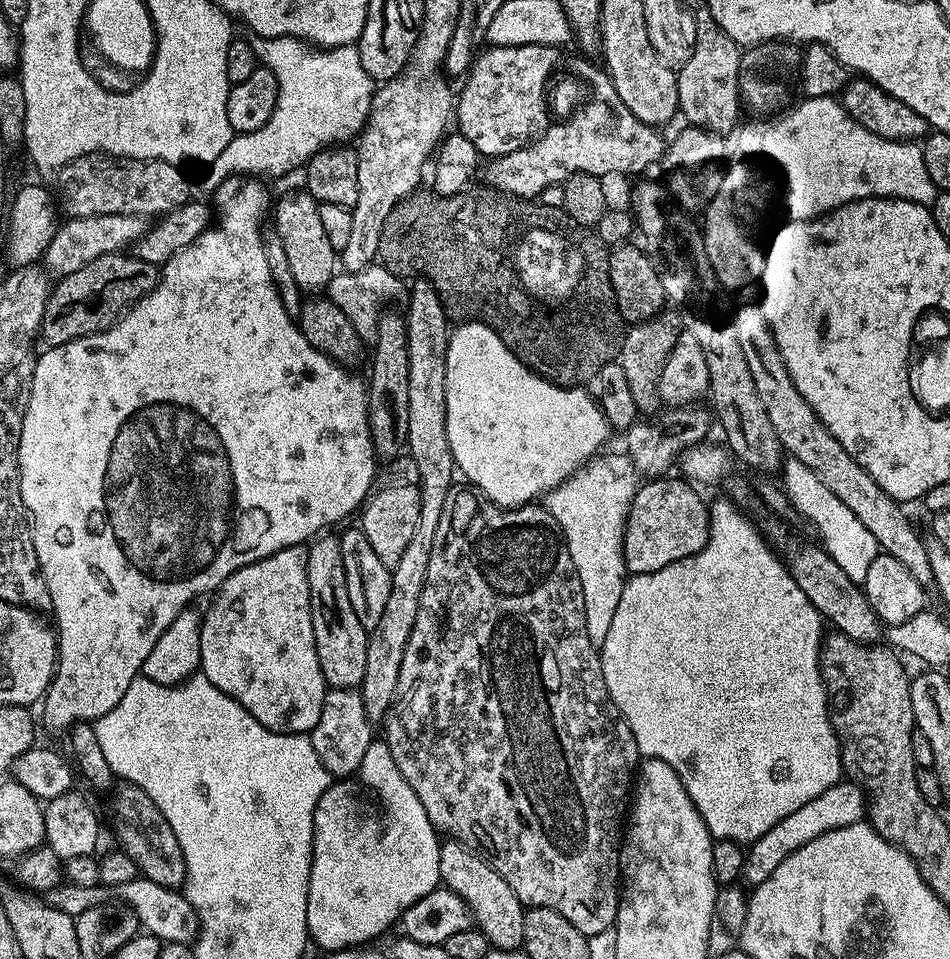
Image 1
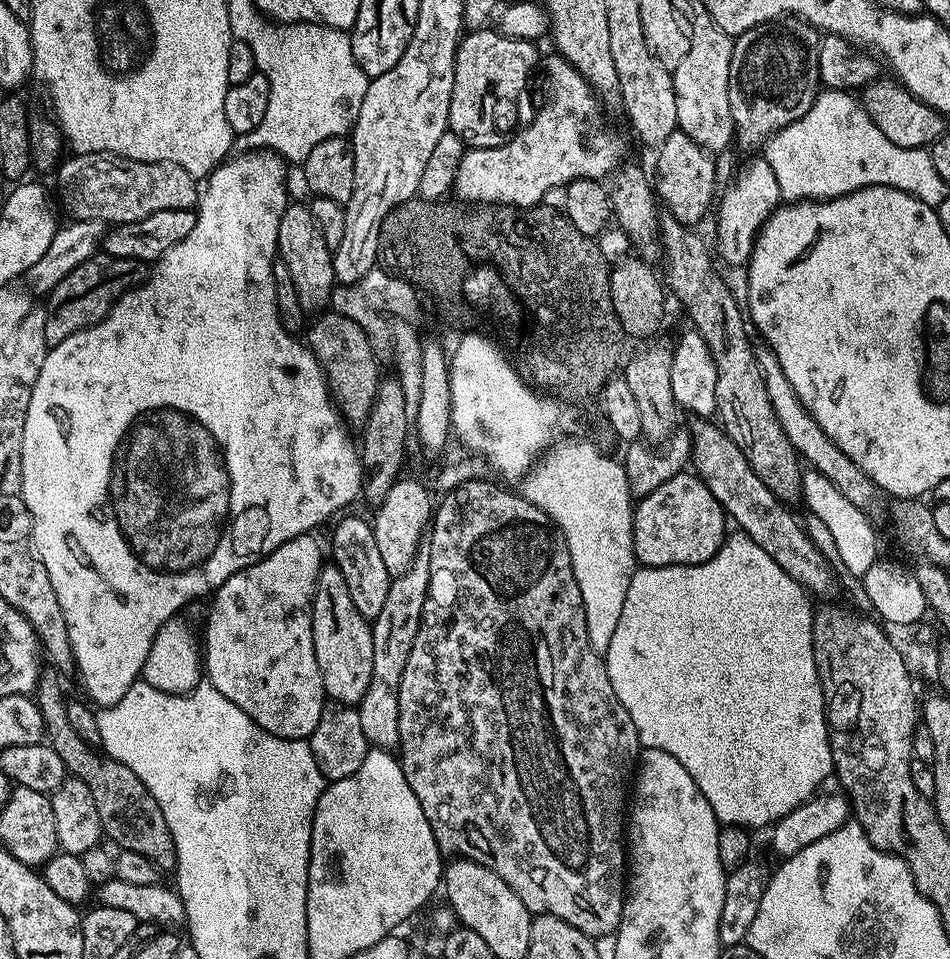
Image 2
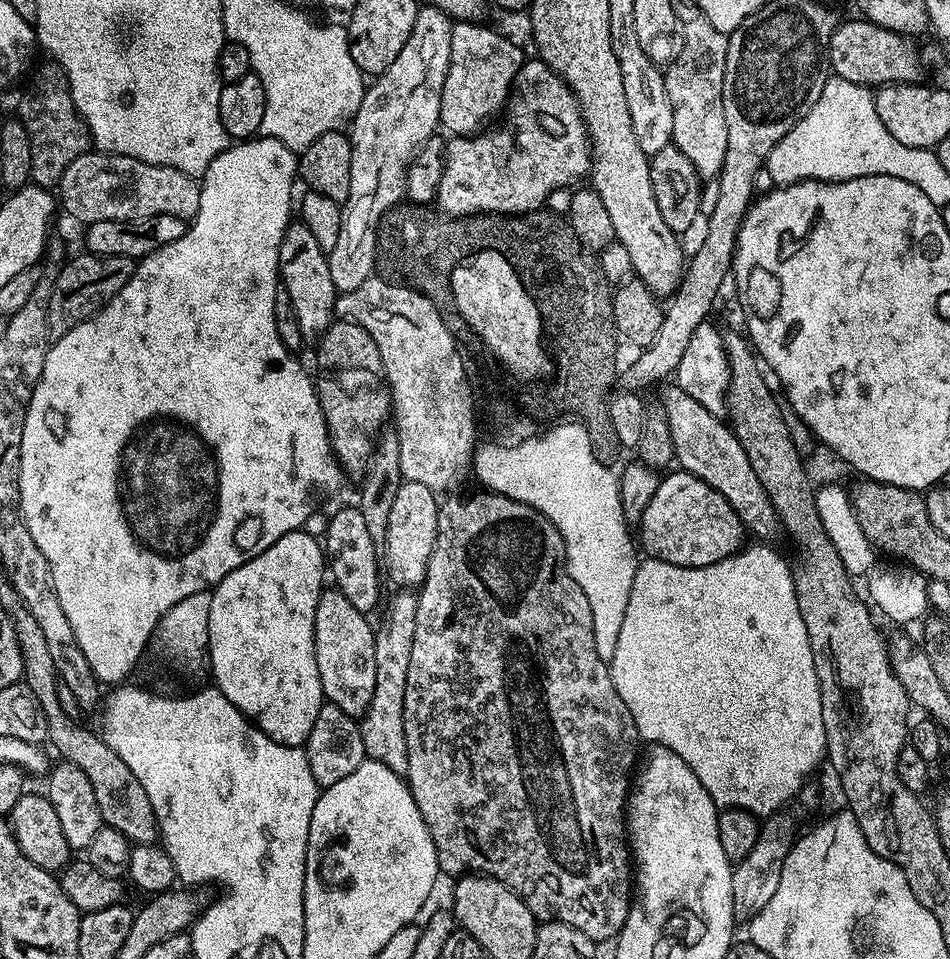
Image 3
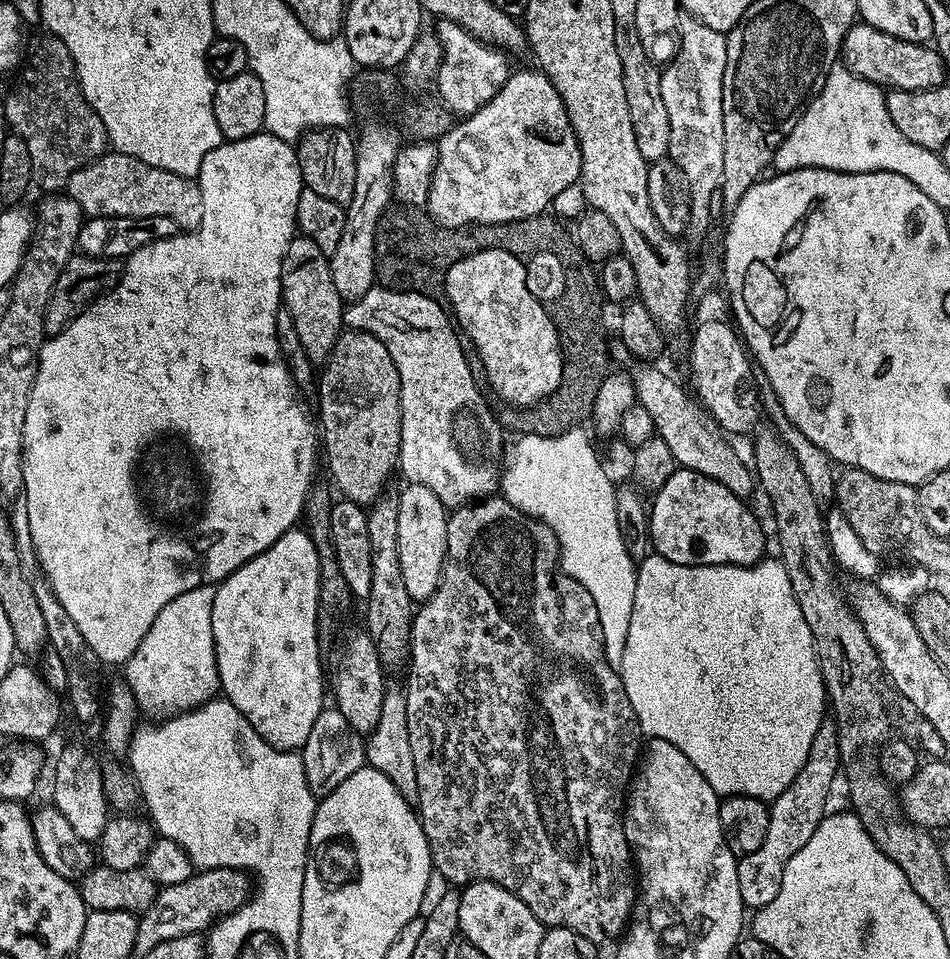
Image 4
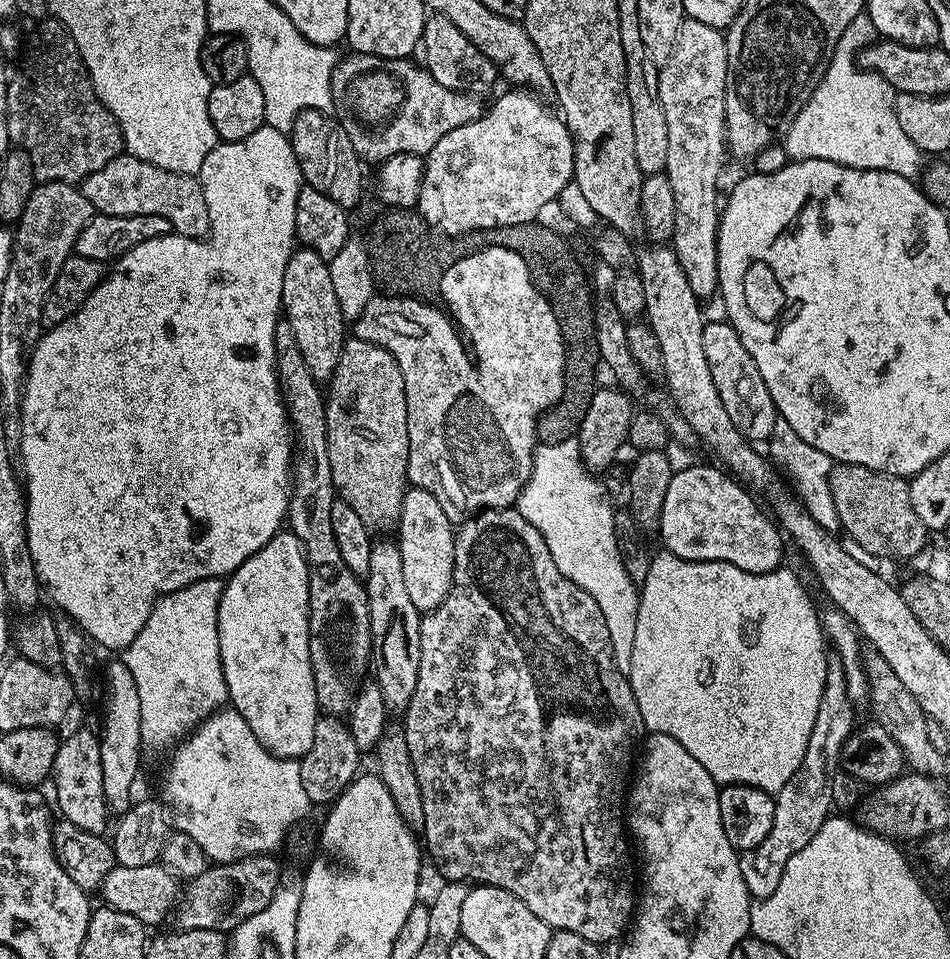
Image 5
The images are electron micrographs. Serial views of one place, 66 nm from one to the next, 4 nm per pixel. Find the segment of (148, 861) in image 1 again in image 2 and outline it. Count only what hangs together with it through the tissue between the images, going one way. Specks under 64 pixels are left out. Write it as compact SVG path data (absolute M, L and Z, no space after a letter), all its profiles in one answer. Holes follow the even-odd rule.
M41 671L34 693L44 719L46 742L58 753L58 758L62 758L65 773L68 776L77 776L79 780L86 782L86 786L90 786L90 794L94 794L94 806L98 806L101 833L107 839L109 836L117 844L117 849L134 850L134 854L150 858L150 862L154 862L161 873L171 873L176 866L174 838L170 834L170 826L166 826L166 818L158 807L158 802L154 802L154 794L146 790L142 778L138 778L138 774L134 774L130 766L122 766L122 762L113 760L111 756L79 737L78 730L70 726L70 718L66 718L68 700L59 679L61 677L55 671Z

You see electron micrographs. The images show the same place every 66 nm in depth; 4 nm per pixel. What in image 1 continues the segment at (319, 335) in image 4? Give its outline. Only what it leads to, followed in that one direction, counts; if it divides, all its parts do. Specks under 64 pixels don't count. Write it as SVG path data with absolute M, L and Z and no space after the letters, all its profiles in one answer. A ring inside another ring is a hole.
M306 190L288 192L280 201L275 201L276 228L274 235L280 239L290 261L294 282L298 282L301 293L320 294L338 271L338 253L326 239L326 229L322 227L322 217L318 215L320 204Z

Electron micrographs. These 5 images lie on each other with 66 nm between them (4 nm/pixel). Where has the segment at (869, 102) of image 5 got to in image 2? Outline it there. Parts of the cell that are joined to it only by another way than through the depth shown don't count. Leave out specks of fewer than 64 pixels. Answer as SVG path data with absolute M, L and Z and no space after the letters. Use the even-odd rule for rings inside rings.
M848 90L821 91L802 119L790 122L782 130L778 130L763 145L762 157L774 170L783 199L788 202L833 200L870 186L890 186L909 192L920 200L928 200L930 194L926 189L920 188L920 176L916 173L917 149L894 146L894 142L890 142L890 138L886 138L886 134L882 134L882 130L874 126L863 103L852 96L855 95Z

